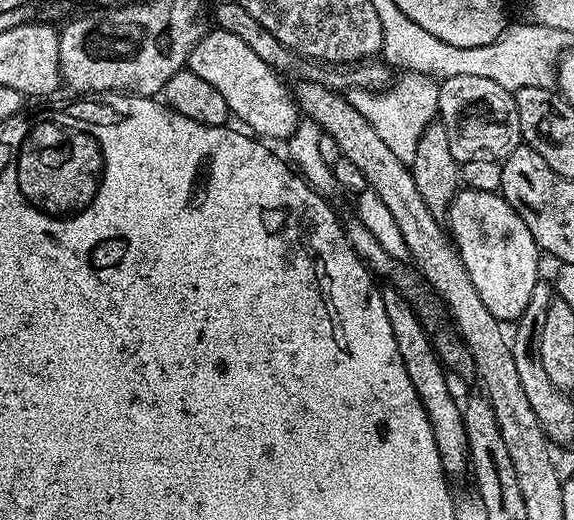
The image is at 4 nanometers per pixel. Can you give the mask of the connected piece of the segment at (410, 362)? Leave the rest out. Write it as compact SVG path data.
M387 285L382 288L385 301L385 314L389 317L389 325L393 325L393 337L397 337L397 349L401 349L401 357L405 361L405 369L413 381L413 389L417 389L419 400L423 403L425 413L433 425L433 437L437 441L437 453L441 453L441 465L448 476L467 475L469 460L467 457L467 438L463 424L463 408L460 400L455 400L451 387L447 384L448 376L439 361L436 348L427 340L421 316L402 291Z

